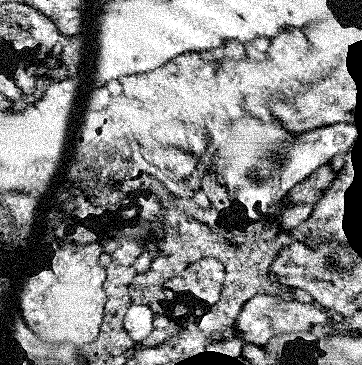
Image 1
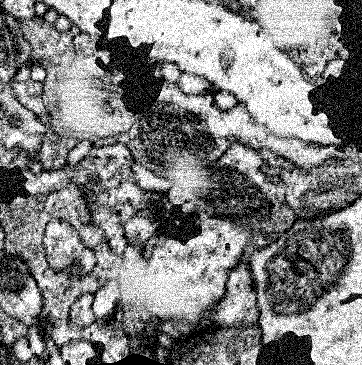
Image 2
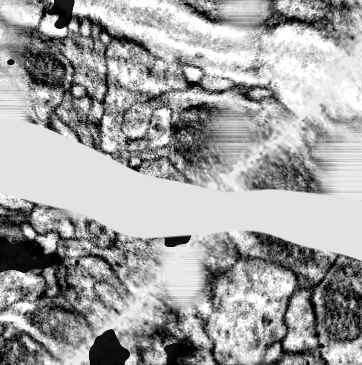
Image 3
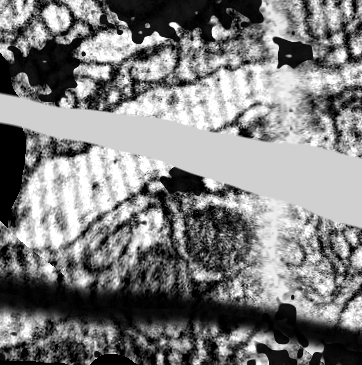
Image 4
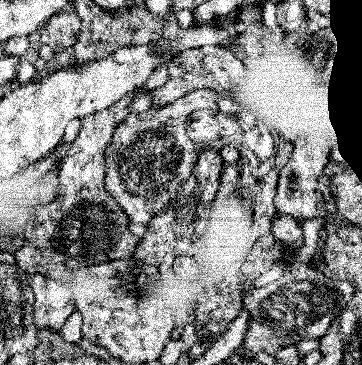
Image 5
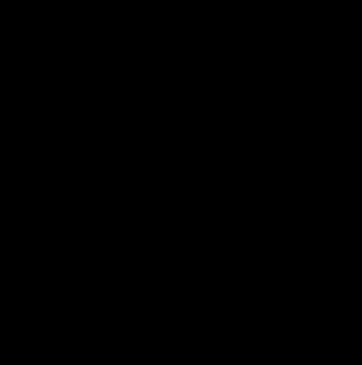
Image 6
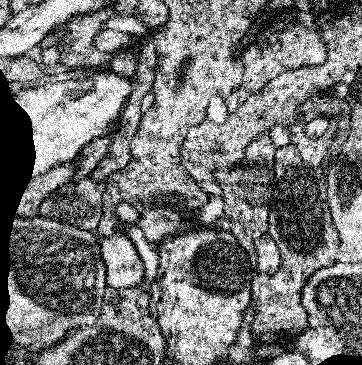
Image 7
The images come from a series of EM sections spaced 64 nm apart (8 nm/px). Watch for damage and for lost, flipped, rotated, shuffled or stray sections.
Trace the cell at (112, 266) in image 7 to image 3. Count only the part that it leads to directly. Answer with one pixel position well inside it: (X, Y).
(300, 317)

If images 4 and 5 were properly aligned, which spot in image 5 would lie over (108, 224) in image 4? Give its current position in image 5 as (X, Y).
(37, 173)

